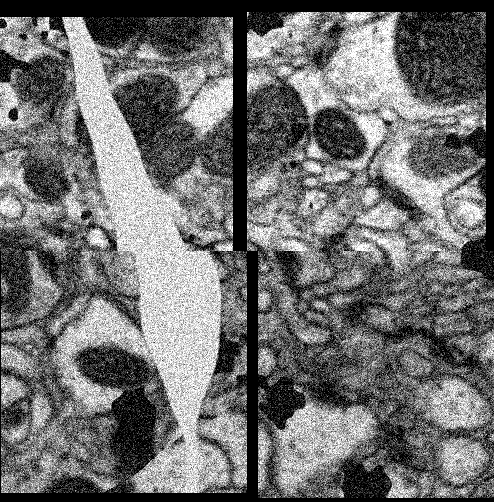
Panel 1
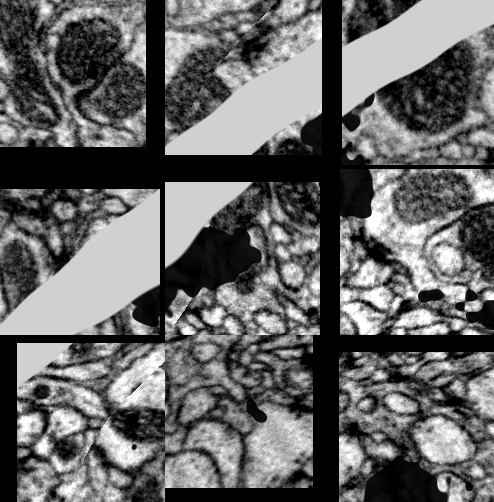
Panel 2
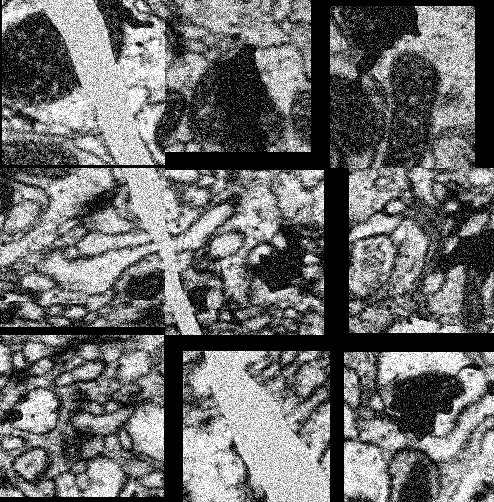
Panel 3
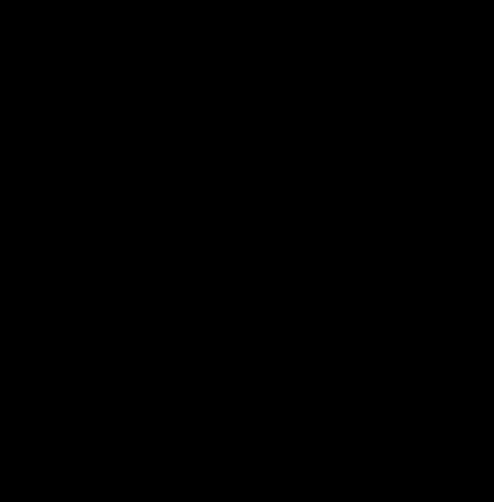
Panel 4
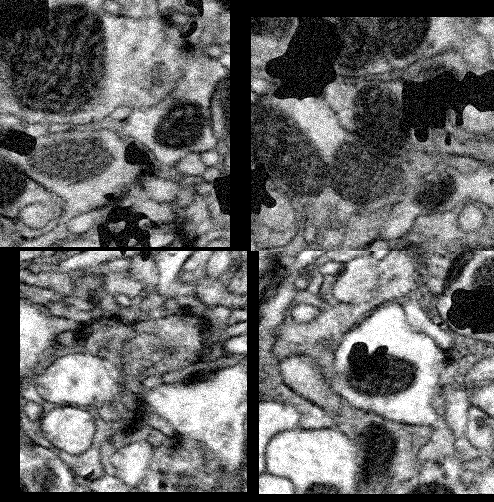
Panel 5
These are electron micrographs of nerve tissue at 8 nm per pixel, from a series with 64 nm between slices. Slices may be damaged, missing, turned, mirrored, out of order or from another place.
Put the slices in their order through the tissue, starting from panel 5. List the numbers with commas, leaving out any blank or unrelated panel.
5, 1, 2, 3

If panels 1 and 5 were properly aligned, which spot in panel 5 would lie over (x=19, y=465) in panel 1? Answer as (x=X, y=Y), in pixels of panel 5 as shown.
(x=477, y=469)

